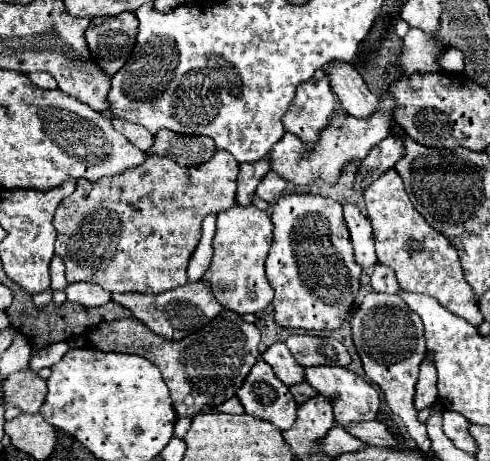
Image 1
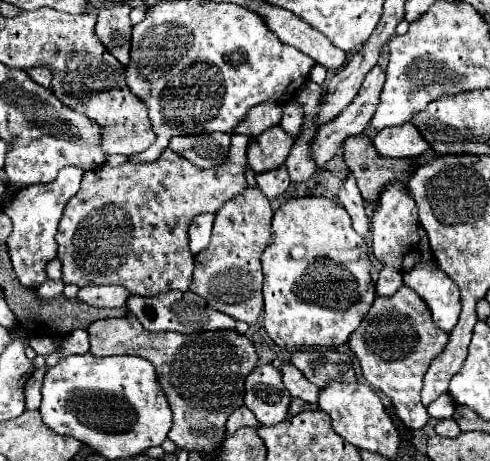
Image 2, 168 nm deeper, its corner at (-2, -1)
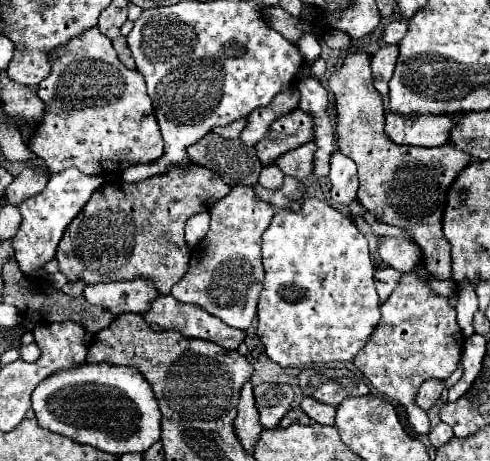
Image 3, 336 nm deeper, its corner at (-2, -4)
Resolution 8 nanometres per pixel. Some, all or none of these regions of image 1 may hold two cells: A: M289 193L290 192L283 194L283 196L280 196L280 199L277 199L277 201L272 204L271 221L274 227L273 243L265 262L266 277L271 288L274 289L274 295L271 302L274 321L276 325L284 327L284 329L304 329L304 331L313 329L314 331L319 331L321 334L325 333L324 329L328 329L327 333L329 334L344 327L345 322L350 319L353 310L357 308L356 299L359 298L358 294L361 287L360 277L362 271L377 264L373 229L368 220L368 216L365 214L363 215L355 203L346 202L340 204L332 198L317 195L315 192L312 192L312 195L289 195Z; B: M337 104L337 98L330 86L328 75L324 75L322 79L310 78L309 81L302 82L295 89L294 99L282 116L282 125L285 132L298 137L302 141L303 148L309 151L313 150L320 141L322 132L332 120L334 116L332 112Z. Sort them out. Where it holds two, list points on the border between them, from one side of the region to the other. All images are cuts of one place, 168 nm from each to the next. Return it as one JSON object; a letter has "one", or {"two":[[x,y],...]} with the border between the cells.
{"A":{"two":[[343,204],[343,219],[349,232],[354,257],[357,265],[362,270]]},"B":"one"}

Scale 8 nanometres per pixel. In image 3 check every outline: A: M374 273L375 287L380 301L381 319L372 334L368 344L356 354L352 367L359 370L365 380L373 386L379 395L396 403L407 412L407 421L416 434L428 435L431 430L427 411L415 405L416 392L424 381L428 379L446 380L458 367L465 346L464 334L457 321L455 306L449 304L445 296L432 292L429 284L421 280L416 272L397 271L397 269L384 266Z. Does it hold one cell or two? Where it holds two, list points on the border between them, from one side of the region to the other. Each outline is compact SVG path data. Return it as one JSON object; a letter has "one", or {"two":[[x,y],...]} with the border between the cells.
{"A":{"two":[[402,273],[397,284],[380,304]]}}

